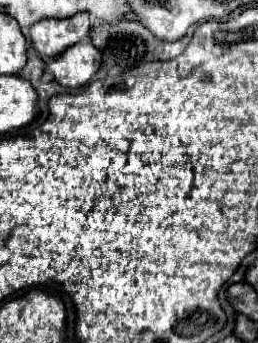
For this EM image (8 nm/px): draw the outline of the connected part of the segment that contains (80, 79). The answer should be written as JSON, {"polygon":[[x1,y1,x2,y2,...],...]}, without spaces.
{"polygon":[[85,41,71,47,67,55,59,55,59,59,47,59,45,69,55,75,55,81,59,85,77,89,83,87,97,73,101,63,101,51,93,43]]}

